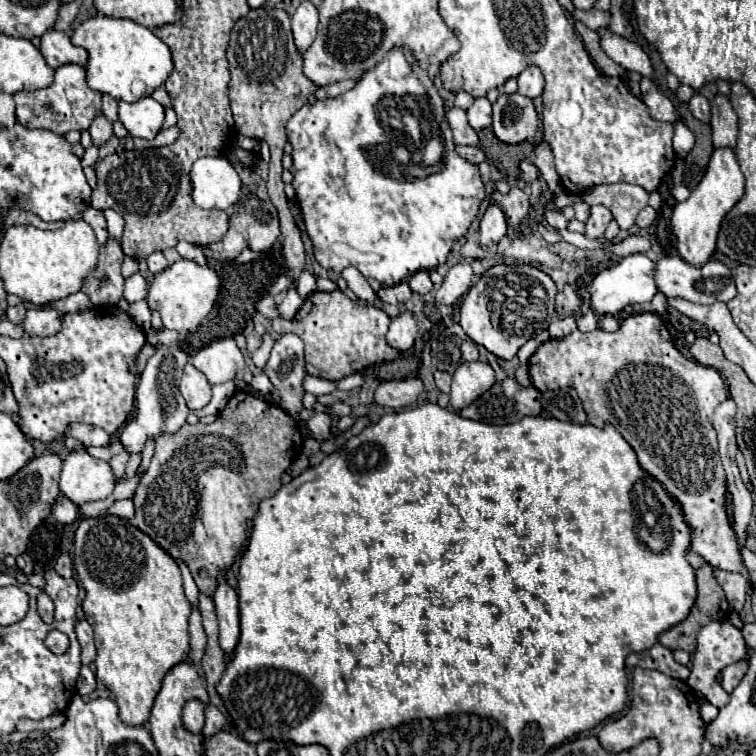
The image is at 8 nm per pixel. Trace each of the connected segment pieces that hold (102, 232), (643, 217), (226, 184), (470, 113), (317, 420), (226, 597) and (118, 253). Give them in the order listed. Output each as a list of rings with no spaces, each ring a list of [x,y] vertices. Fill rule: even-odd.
[[[89,206],[84,211],[82,219],[93,229],[99,245],[104,246],[107,243],[107,239],[109,239],[109,235],[107,235],[107,223],[103,219],[103,213]]]
[[[647,205],[645,209],[641,209],[641,211],[639,211],[639,215],[637,215],[637,225],[639,225],[641,229],[649,227],[649,225],[655,221],[655,215],[657,215],[657,213],[655,213],[655,209]]]
[[[201,157],[189,175],[191,199],[197,207],[229,211],[239,201],[241,179],[227,157]]]
[[[483,97],[475,99],[475,103],[467,109],[467,117],[475,131],[489,127],[491,125],[491,103]]]
[[[315,413],[311,417],[311,421],[307,421],[307,427],[311,431],[311,437],[317,439],[319,443],[323,443],[331,437],[331,421],[323,421],[321,413]]]
[[[221,575],[217,591],[215,591],[215,609],[219,619],[219,645],[225,651],[225,659],[229,661],[233,657],[233,651],[239,643],[239,603],[237,593],[227,583],[225,575]]]
[[[113,239],[99,251],[99,261],[95,271],[87,277],[83,291],[89,295],[91,303],[95,307],[113,307],[123,295],[123,275],[121,275],[121,263],[123,263],[123,251],[121,245],[117,245]]]

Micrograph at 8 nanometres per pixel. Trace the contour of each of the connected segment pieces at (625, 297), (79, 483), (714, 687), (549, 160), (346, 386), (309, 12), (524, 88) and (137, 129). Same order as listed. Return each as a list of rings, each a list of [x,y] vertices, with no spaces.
[[[643,253],[629,255],[629,257],[621,259],[615,267],[603,269],[587,287],[591,291],[591,307],[595,309],[597,315],[619,313],[627,305],[647,303],[657,293],[657,285],[655,285],[655,261],[651,261]]]
[[[81,449],[69,453],[63,461],[59,487],[75,505],[83,505],[109,497],[115,487],[115,475],[107,461],[95,459]]]
[[[711,621],[697,633],[697,651],[693,653],[693,665],[691,675],[687,679],[689,687],[703,693],[705,699],[715,707],[725,707],[729,703],[729,693],[717,683],[719,671],[723,671],[727,665],[737,663],[747,655],[747,647],[743,641],[743,635],[739,629],[735,629],[729,621]]]
[[[547,143],[537,145],[535,151],[529,155],[529,161],[541,171],[541,175],[547,181],[547,187],[551,189],[551,193],[559,195],[563,191],[563,187],[559,185],[559,175],[555,171],[555,163],[553,163],[553,157],[551,157],[551,147]]]
[[[357,372],[348,375],[336,382],[337,388],[344,391],[350,391],[363,385],[363,374]]]
[[[303,1],[297,7],[295,15],[291,17],[291,23],[293,23],[293,37],[295,37],[297,49],[305,51],[317,33],[317,23],[319,23],[317,7],[311,1]]]
[[[535,65],[527,67],[527,69],[517,77],[517,81],[519,81],[519,93],[521,93],[521,95],[531,97],[531,99],[543,95],[545,79],[543,79],[543,73],[541,73],[539,67],[535,67]]]
[[[143,97],[135,103],[119,103],[119,121],[125,125],[131,137],[153,139],[163,125],[165,109],[153,97]]]

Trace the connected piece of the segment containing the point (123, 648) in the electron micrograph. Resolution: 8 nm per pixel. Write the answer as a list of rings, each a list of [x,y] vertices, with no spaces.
[[[97,517],[83,519],[75,531],[75,553],[73,565],[77,579],[85,587],[87,595],[83,601],[85,619],[95,631],[95,675],[111,691],[117,707],[119,719],[131,727],[143,727],[149,719],[153,701],[161,689],[163,677],[175,665],[183,663],[189,655],[189,615],[191,603],[183,591],[183,579],[179,565],[155,545],[145,533],[139,533],[133,525],[117,517]]]

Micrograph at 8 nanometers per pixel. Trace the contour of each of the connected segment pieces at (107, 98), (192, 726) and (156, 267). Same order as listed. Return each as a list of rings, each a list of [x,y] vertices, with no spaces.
[[[103,95],[103,115],[109,121],[117,121],[117,101],[111,95]]]
[[[189,699],[183,707],[183,723],[191,733],[201,733],[205,721],[205,703],[199,699]]]
[[[155,251],[147,257],[147,263],[149,263],[149,271],[155,275],[155,273],[161,273],[165,267],[167,267],[167,259],[161,251]]]

